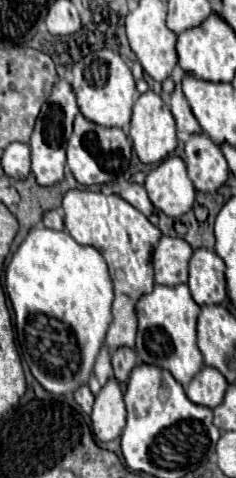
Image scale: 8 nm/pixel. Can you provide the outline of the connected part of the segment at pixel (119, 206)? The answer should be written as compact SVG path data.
M70 190L64 196L64 224L70 236L78 244L94 246L106 260L110 268L110 278L114 282L114 320L106 334L106 344L110 350L120 346L134 348L136 342L136 302L142 294L154 288L154 270L152 270L152 250L162 238L158 226L154 226L142 212L128 204L118 194L102 194L92 190Z

